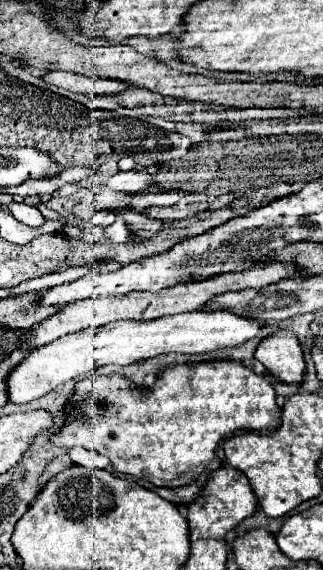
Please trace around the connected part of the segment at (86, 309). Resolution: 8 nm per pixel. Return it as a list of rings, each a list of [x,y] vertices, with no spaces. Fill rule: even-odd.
[[[270,263],[266,267],[254,267],[250,271],[242,271],[242,273],[226,273],[226,275],[216,275],[216,277],[208,277],[200,283],[188,283],[188,285],[176,285],[170,289],[162,289],[158,293],[150,293],[150,291],[138,291],[138,293],[130,293],[130,295],[118,295],[118,297],[96,297],[96,299],[86,299],[86,301],[78,301],[78,303],[70,303],[66,307],[62,307],[56,315],[52,315],[50,319],[42,321],[40,325],[36,325],[28,335],[22,337],[24,347],[40,347],[40,345],[48,345],[64,335],[70,333],[78,333],[82,329],[90,329],[90,327],[102,327],[106,323],[112,321],[120,321],[120,319],[136,319],[136,321],[150,321],[150,319],[158,319],[158,317],[166,317],[166,315],[174,315],[174,313],[184,313],[184,311],[194,311],[198,307],[204,307],[206,303],[210,303],[214,297],[228,293],[228,291],[242,291],[242,289],[262,289],[270,283],[276,283],[280,279],[286,277],[296,277],[302,275],[302,271],[294,271],[294,267],[282,267],[282,263]]]

